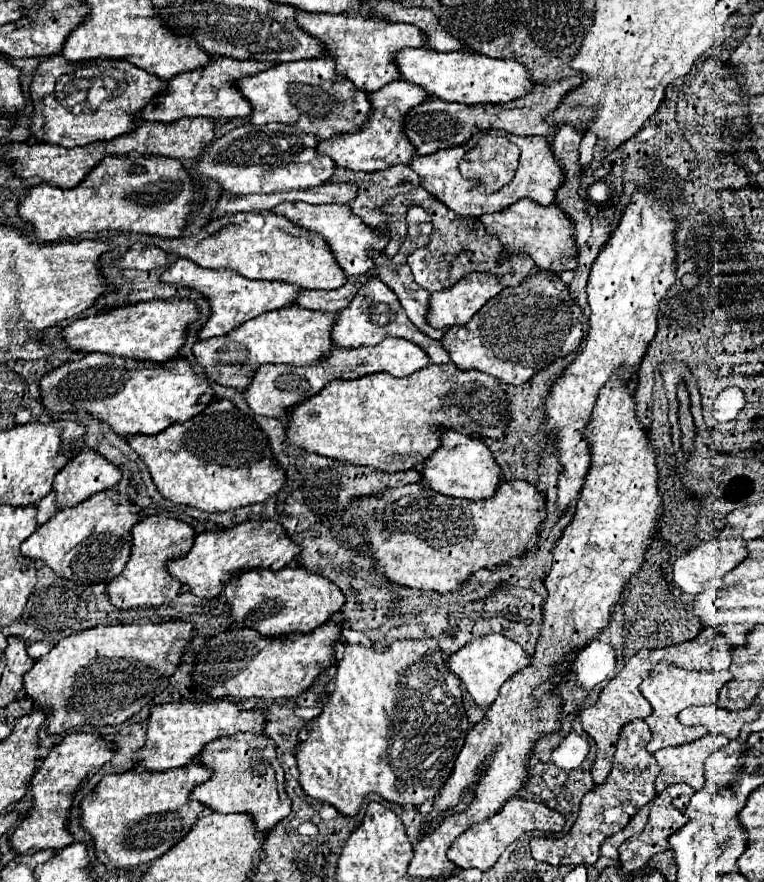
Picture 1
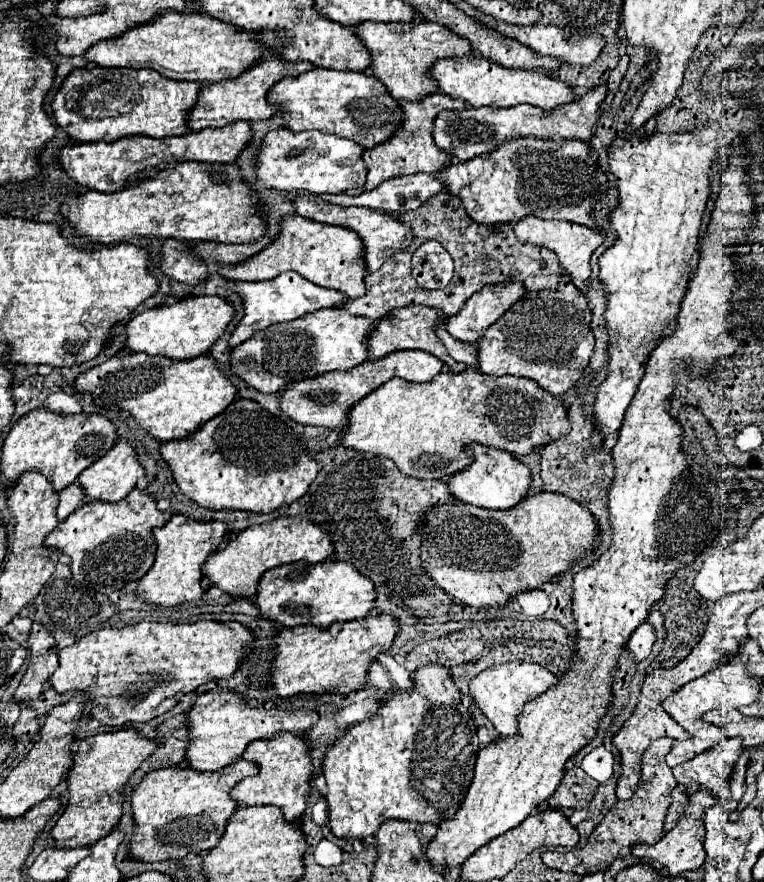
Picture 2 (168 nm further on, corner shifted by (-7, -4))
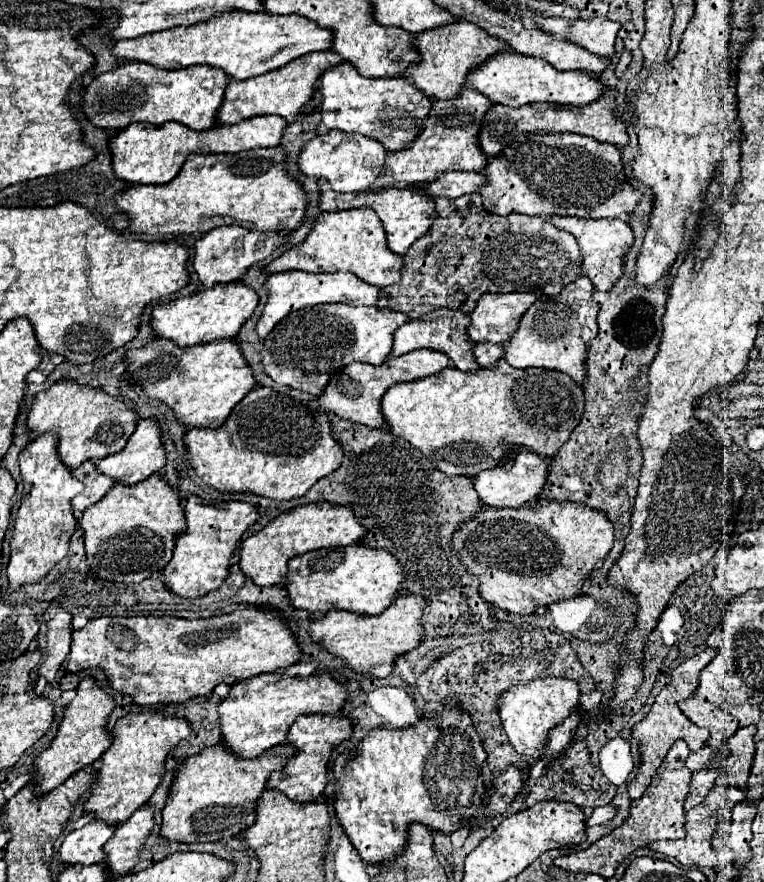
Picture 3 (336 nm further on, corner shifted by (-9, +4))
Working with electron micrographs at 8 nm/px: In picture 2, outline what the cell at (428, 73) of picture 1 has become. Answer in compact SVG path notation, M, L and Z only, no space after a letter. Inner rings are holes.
M463 56L463 58L445 58L445 60L437 60L431 70L429 76L433 78L433 82L437 84L437 88L441 92L445 92L447 96L453 98L461 98L465 100L469 106L489 106L489 108L511 108L517 104L531 104L531 106L539 106L539 108L555 108L559 104L571 102L577 96L573 94L573 88L569 88L565 82L551 78L543 72L535 72L535 70L515 70L515 68L505 68L501 64L495 64L487 58L475 58L475 56Z

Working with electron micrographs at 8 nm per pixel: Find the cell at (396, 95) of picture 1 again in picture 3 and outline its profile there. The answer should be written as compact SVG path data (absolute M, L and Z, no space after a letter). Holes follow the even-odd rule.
M467 86L465 92L457 100L435 100L431 114L427 118L427 126L423 128L421 136L417 140L401 150L387 154L385 168L381 176L375 180L371 190L381 188L395 188L395 186L409 186L419 182L433 182L439 174L451 172L451 170L463 170L463 172L483 172L487 166L487 156L483 154L477 132L481 130L481 120L485 112L493 106L487 96L477 92L475 88Z

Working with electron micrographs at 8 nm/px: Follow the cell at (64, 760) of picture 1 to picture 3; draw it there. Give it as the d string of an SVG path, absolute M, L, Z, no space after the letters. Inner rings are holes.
M133 712L117 720L111 730L115 740L111 748L101 756L101 770L97 772L97 782L85 804L87 812L93 812L95 818L109 824L123 824L137 808L145 806L155 788L161 784L165 772L165 760L169 752L185 738L193 734L185 718L151 714L151 712Z

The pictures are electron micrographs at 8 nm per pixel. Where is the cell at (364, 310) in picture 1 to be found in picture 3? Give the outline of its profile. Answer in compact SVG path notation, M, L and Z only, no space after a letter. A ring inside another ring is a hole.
M447 308L429 312L421 320L411 320L409 324L403 324L401 328L397 328L391 356L401 356L401 354L407 354L407 352L413 352L419 348L429 348L429 350L447 354L453 360L455 368L459 368L463 372L475 372L479 368L479 364L473 356L473 342L467 336L467 328L469 328L469 314L465 314L465 312L459 312L459 310L453 312Z

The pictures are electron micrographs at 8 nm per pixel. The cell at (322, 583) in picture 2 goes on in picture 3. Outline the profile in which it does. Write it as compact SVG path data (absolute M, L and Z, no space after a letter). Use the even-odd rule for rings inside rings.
M361 544L337 546L313 550L297 556L289 562L289 596L295 608L311 614L323 614L329 610L353 610L359 614L381 614L395 600L405 582L405 572L399 560L379 548L367 548Z

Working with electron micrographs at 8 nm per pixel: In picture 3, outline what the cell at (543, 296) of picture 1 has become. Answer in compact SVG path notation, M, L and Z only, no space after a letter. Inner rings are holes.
M581 276L573 284L565 286L557 298L541 298L521 318L521 328L505 348L505 360L515 368L549 368L569 374L577 384L583 384L587 376L585 358L589 342L597 336L597 312L599 304L593 300L593 284L587 276Z

